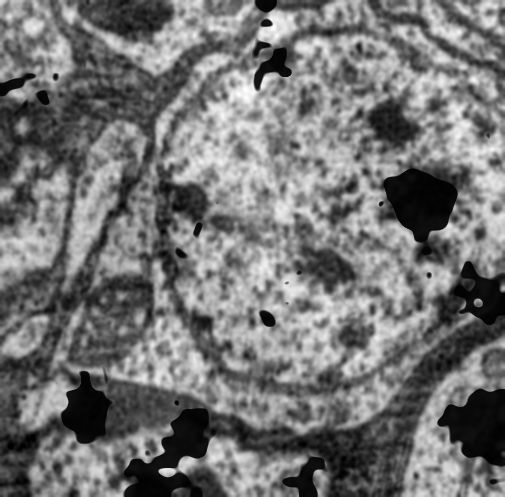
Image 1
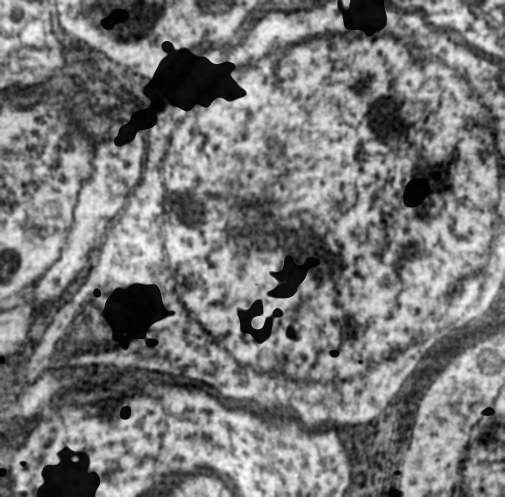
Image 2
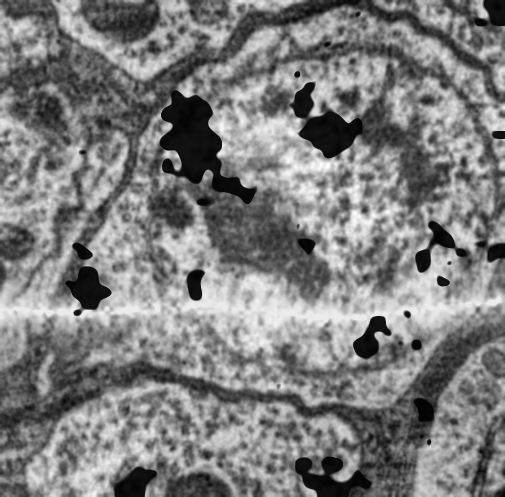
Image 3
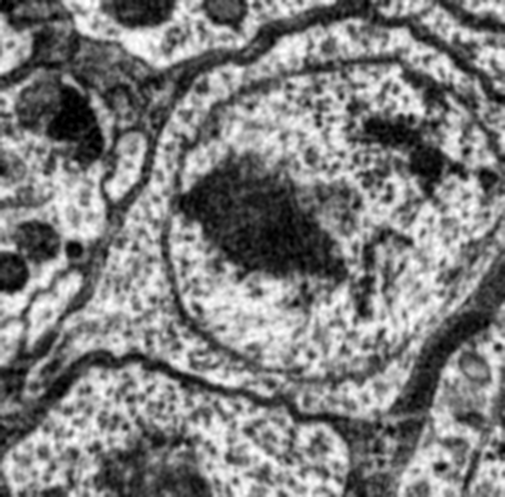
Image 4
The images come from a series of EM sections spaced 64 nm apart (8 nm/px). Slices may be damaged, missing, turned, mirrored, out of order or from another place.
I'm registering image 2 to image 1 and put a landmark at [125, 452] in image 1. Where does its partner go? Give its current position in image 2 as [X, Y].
[128, 434]

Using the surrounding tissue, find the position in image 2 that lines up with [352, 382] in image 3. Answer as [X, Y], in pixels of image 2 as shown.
[347, 388]

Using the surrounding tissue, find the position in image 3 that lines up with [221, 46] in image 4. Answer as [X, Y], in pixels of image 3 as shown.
[201, 51]

